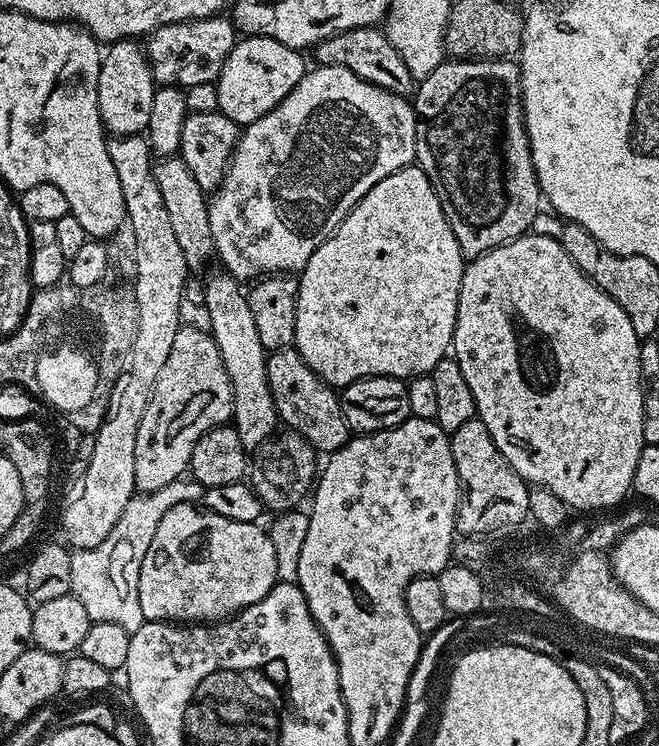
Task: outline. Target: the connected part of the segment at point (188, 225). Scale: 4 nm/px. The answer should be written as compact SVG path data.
M179 155L157 159L154 164L154 178L158 182L158 190L162 190L162 202L166 202L178 246L182 246L182 258L186 258L189 273L196 274L207 266L208 259L213 259L216 250L216 243L210 234L206 194L198 186L198 178L190 174L190 166L186 166L186 162L182 162Z

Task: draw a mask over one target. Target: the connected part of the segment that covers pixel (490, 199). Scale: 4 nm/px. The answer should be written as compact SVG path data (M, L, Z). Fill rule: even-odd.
M448 58L431 71L430 76L419 81L414 89L414 107L416 110L416 158L415 163L430 178L430 186L434 186L434 194L438 194L438 202L442 206L442 214L446 214L446 222L450 222L450 230L454 230L454 238L458 238L458 246L462 250L465 261L471 262L476 257L494 250L498 246L517 240L525 235L528 228L536 220L542 208L540 184L536 181L534 162L530 154L530 142L524 125L524 103L520 93L520 66L515 59L502 60L457 60Z

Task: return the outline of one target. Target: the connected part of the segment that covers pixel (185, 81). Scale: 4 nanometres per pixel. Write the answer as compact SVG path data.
M227 15L207 16L204 20L183 20L149 32L146 55L157 85L174 84L187 90L190 86L215 84L230 50L234 50L238 29Z

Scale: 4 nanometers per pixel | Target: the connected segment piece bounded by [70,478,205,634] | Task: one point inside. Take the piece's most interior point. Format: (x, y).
(104, 578)

